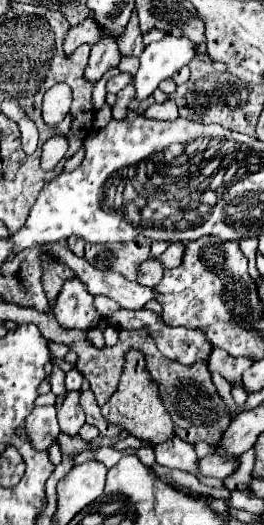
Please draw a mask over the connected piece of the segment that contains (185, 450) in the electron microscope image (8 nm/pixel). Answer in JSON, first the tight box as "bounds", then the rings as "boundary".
{"bounds":[155,438,224,488],"boundary":[[[173,438],[169,444],[161,444],[157,450],[155,450],[155,462],[159,466],[167,466],[167,468],[173,468],[173,470],[185,470],[185,472],[191,472],[201,482],[206,485],[215,488],[224,488],[224,481],[216,478],[216,480],[209,480],[209,478],[202,476],[197,469],[197,454],[193,450],[193,444],[187,444],[187,442],[181,442],[181,438]]]}

